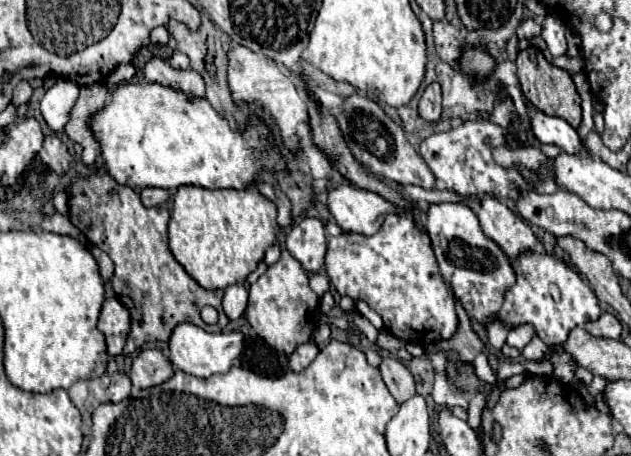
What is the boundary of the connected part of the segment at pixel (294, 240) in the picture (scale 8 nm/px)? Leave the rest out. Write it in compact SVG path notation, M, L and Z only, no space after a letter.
M305 217L287 235L287 249L305 271L319 271L327 253L325 225L315 217Z

